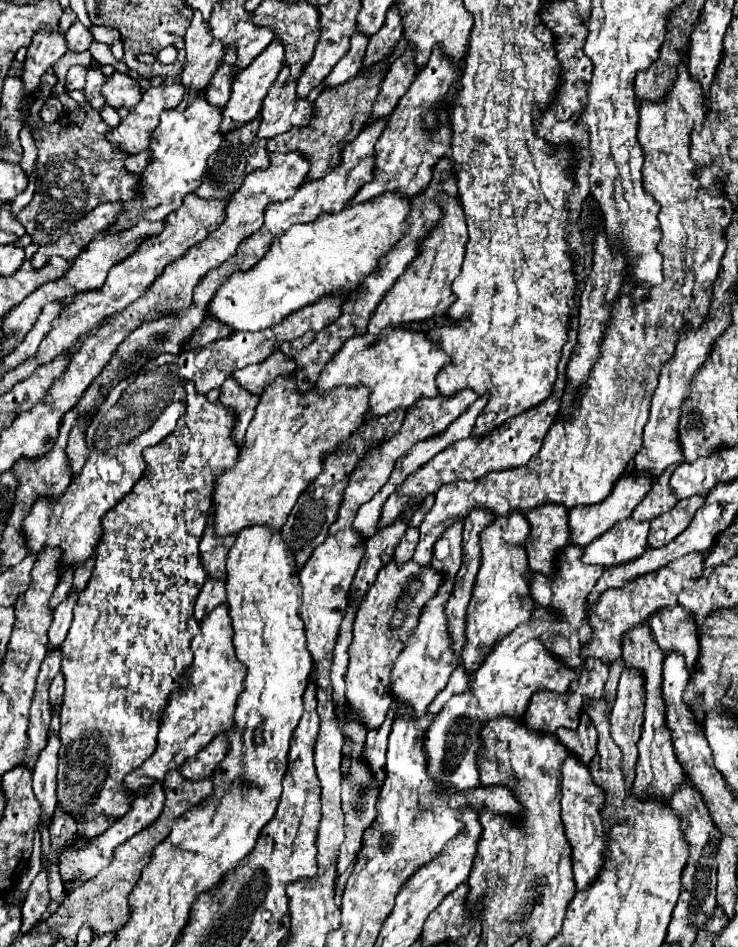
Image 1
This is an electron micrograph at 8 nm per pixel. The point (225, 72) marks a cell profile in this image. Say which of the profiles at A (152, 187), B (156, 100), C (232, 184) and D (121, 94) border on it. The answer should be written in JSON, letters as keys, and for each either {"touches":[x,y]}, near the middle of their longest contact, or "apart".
{"A":{"touches":[211,102]},"B":"apart","C":"apart","D":"apart"}

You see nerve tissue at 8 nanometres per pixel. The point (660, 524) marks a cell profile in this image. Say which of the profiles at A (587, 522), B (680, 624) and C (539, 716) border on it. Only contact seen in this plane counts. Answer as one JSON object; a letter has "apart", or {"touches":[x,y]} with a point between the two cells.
{"A":"apart","B":"apart","C":"apart"}

